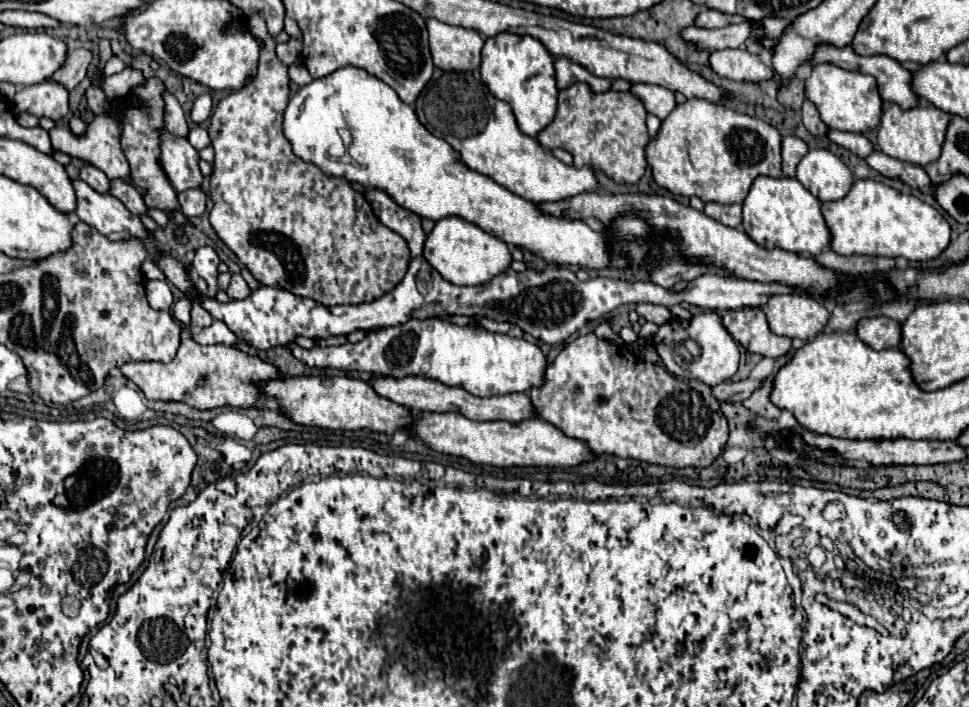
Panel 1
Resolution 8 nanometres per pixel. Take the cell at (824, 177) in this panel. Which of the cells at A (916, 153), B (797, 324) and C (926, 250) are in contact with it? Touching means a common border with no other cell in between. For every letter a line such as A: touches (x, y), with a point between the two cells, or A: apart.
A: apart
B: apart
C: touches (843, 197)

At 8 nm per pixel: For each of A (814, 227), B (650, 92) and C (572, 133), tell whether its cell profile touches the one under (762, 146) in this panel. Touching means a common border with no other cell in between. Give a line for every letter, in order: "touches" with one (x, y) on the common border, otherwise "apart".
A: touches (755, 179)
B: touches (670, 112)
C: touches (644, 153)

